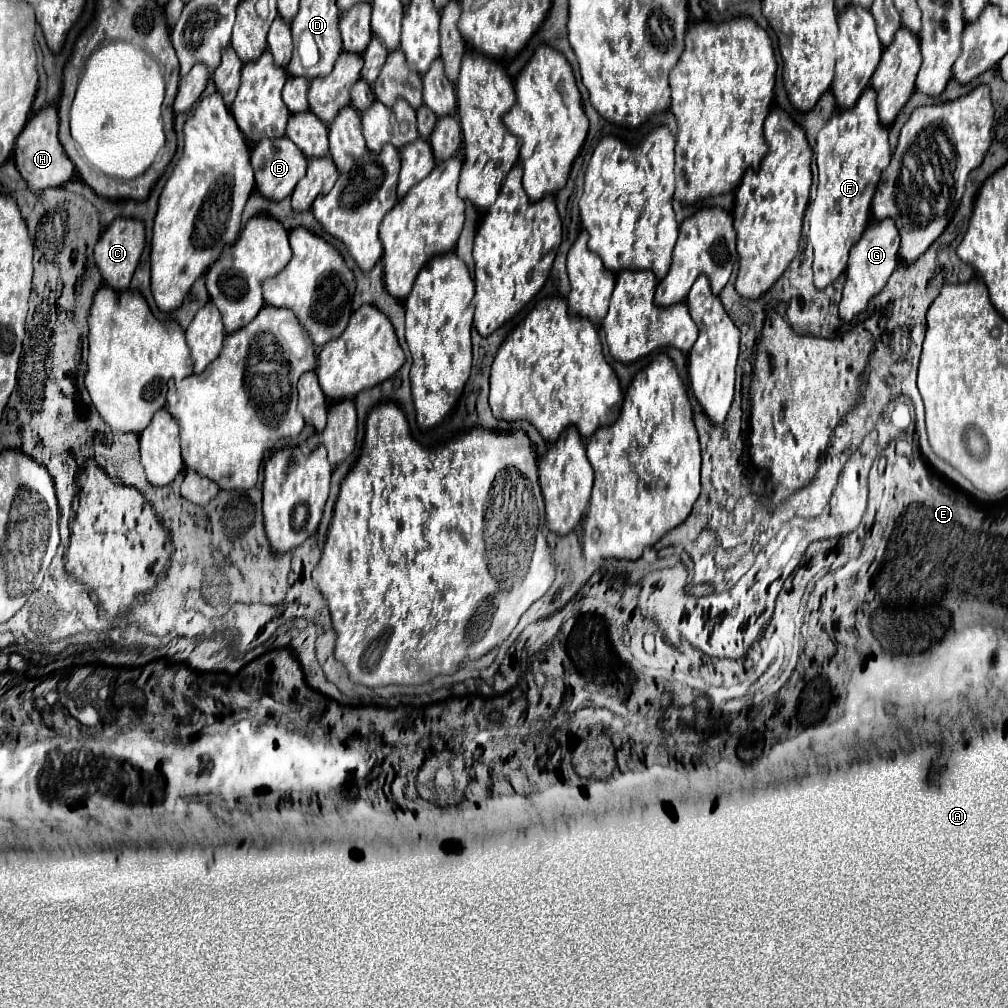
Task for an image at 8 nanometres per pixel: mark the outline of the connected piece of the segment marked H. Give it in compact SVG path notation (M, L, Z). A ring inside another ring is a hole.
M54 105L40 109L32 115L16 139L14 147L14 161L20 175L26 179L34 193L40 193L48 187L62 187L74 175L74 163L66 157L64 147L58 141L58 113Z

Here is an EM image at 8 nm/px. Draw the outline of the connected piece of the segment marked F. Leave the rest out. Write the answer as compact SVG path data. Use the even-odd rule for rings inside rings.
M868 87L852 109L838 111L820 129L816 141L818 191L810 207L808 239L814 247L814 285L826 289L846 269L850 247L870 223L870 203L882 171L890 165L888 129L878 121L876 93Z

